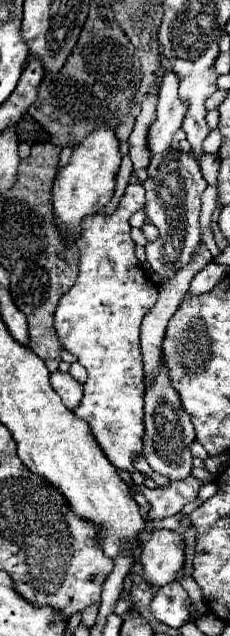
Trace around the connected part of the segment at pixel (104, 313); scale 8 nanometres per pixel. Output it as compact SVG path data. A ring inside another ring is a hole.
M128 184L116 212L112 216L88 216L82 222L82 234L78 240L80 250L80 272L74 286L60 298L54 328L58 342L64 350L72 352L78 362L88 370L88 380L84 384L84 398L76 406L74 414L86 420L92 428L96 442L100 444L106 458L124 472L136 472L134 460L142 456L144 450L144 382L142 382L142 352L140 352L140 322L144 314L152 310L158 300L156 288L152 288L150 276L144 272L142 264L134 254L134 240L130 238L130 216L144 208L144 186Z

